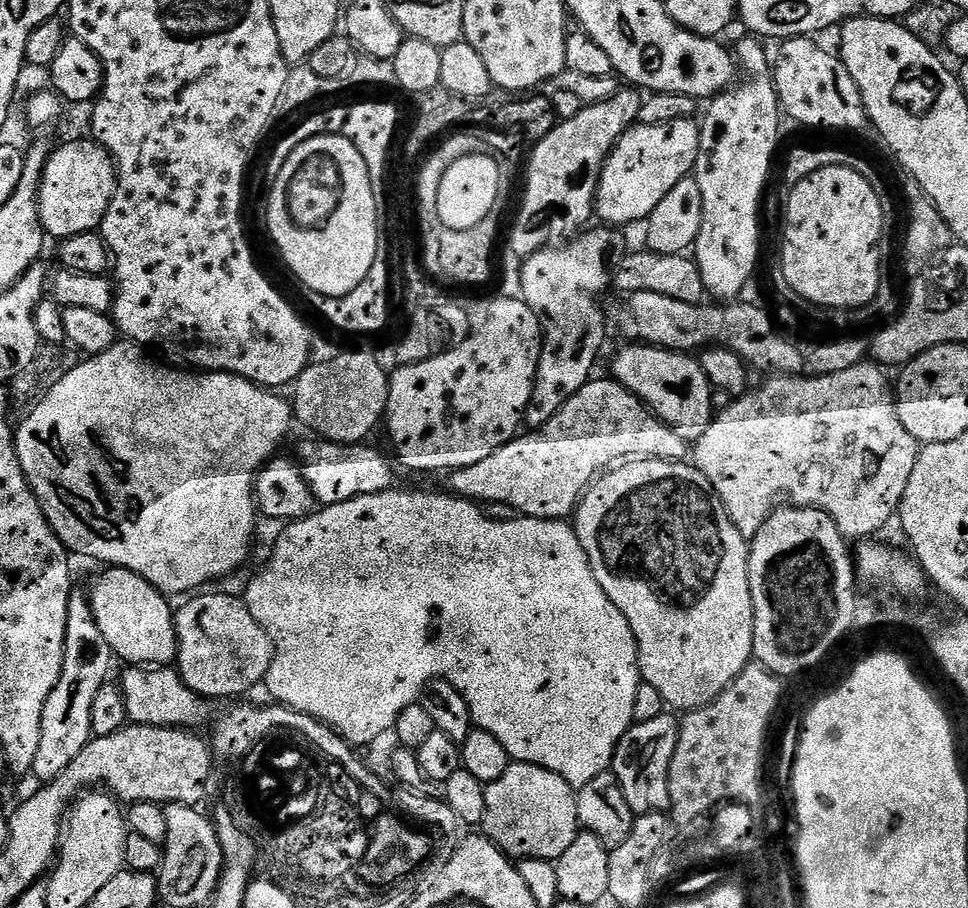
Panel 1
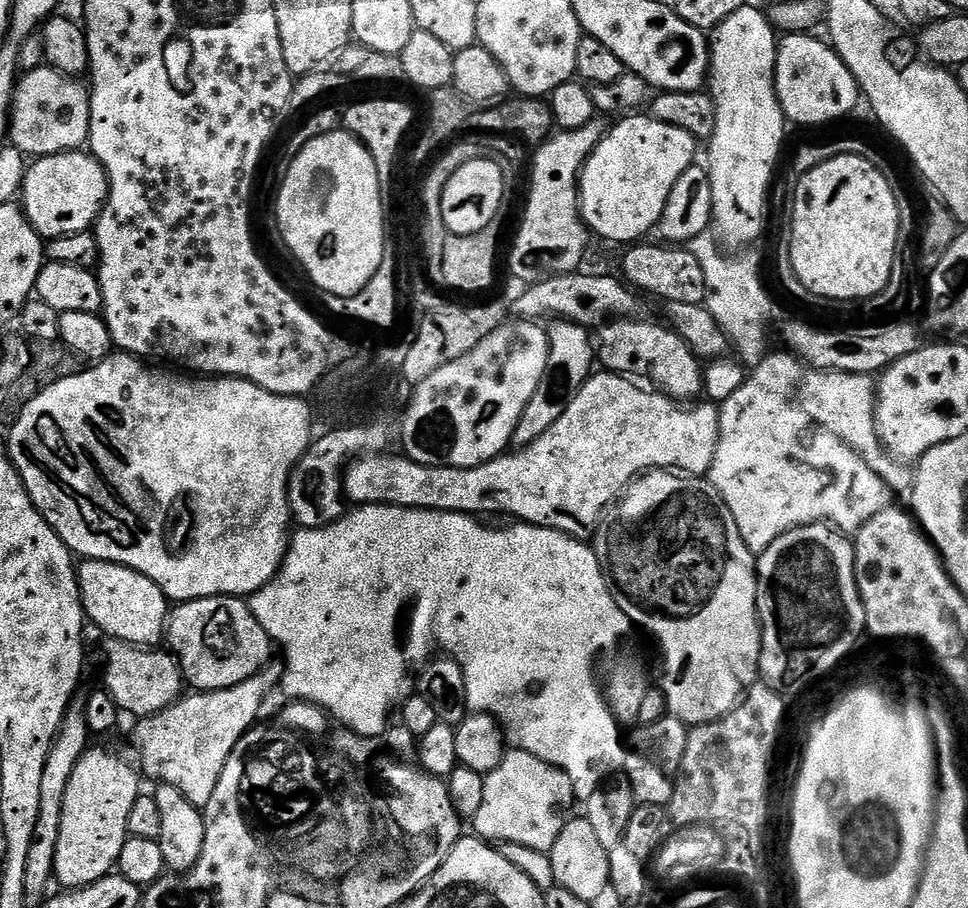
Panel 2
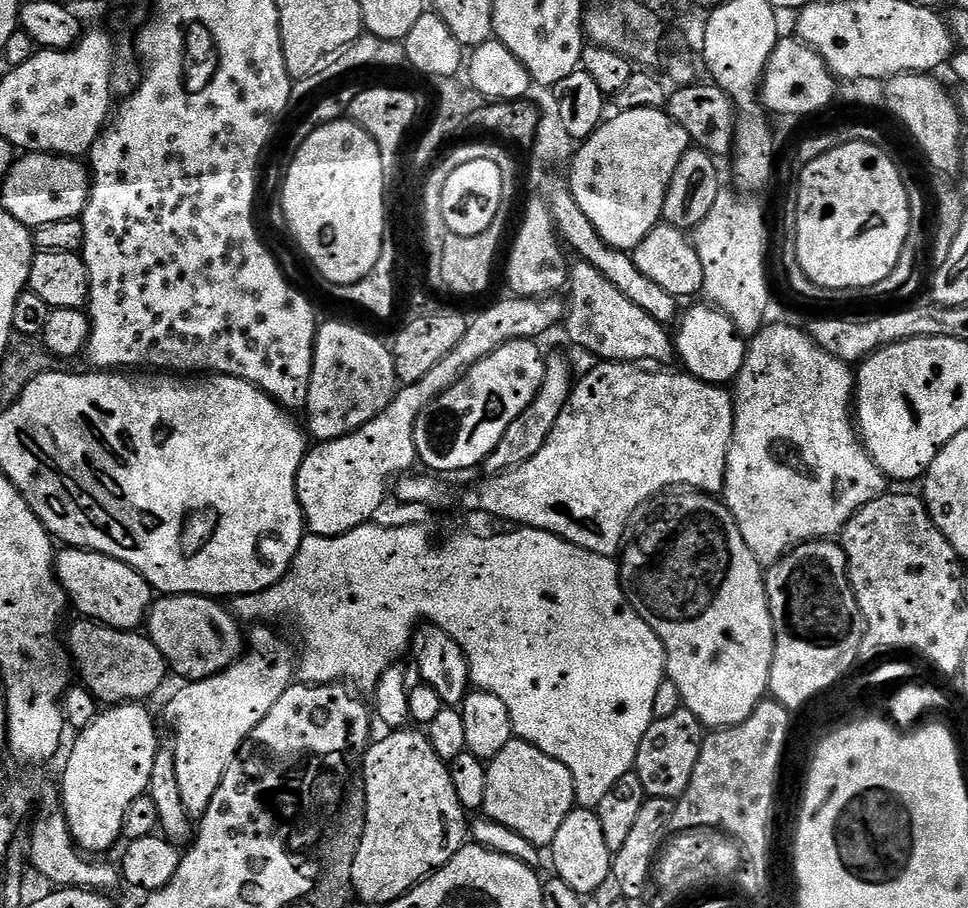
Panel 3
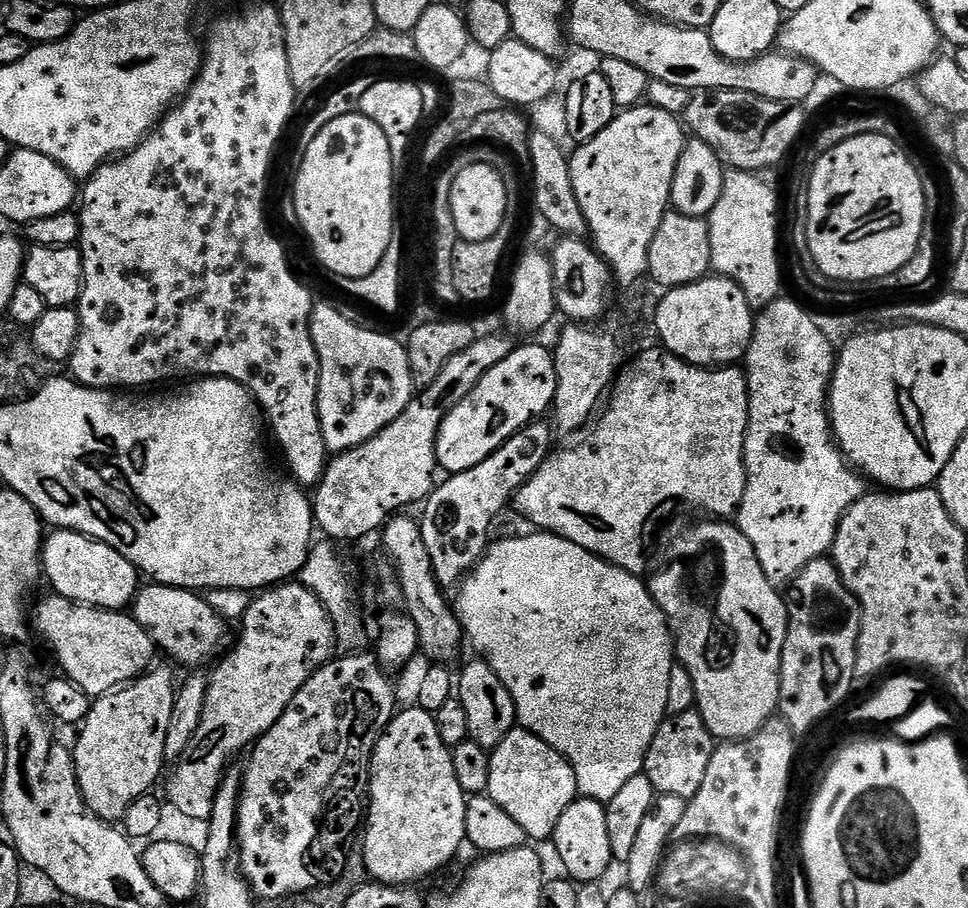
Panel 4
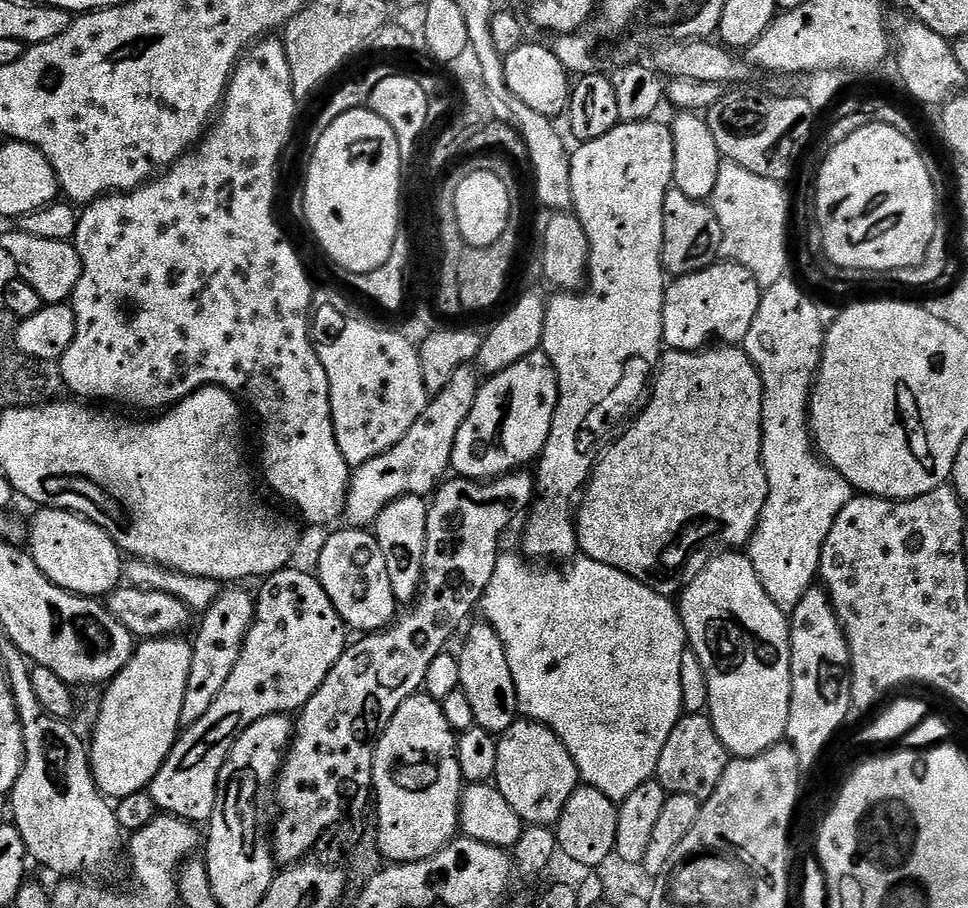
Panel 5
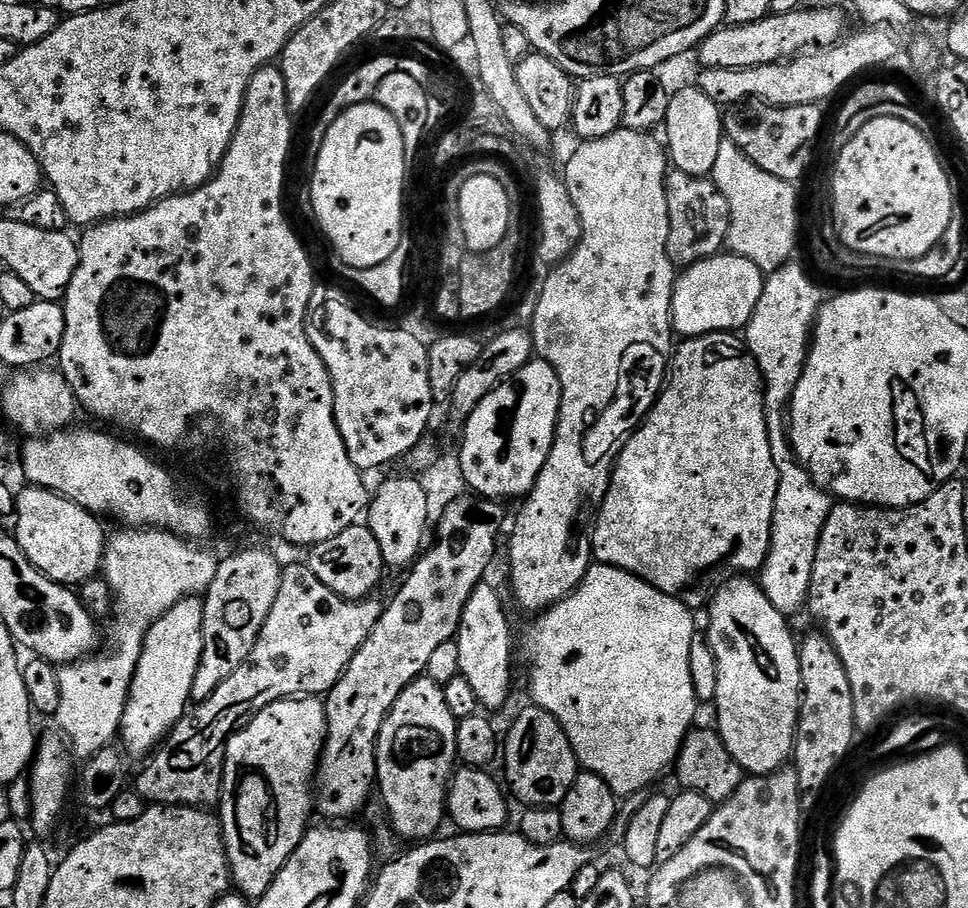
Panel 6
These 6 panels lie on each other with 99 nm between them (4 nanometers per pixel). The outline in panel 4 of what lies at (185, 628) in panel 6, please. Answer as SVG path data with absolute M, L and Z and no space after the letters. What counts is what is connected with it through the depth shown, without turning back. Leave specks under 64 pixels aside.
M156 668L137 676L135 680L119 687L114 692L106 692L93 699L90 714L79 729L80 737L74 745L77 782L81 796L93 816L109 822L123 821L130 802L139 796L147 796L153 791L152 783L166 767L166 730L170 730L170 714L174 714L177 681L172 681L172 672L168 668Z

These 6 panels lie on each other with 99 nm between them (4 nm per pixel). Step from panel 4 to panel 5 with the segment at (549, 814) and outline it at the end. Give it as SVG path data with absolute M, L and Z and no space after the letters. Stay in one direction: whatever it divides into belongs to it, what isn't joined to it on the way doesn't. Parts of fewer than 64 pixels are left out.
M517 718L514 726L510 726L508 732L504 732L498 737L498 770L494 783L498 790L502 790L506 802L510 802L510 806L514 806L515 812L522 817L525 825L554 826L560 821L562 810L566 806L566 802L570 802L574 790L581 783L581 778L574 766L574 758L570 758L570 750L566 750L566 746L562 746L562 742L558 738L558 734L554 734L554 730L550 730L536 720Z

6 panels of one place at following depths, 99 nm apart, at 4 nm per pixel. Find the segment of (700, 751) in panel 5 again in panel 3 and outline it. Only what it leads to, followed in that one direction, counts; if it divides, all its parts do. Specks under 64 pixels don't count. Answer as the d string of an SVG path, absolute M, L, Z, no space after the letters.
M681 706L670 718L653 719L638 746L634 771L649 797L676 800L688 789L694 766L698 766L698 754L704 744L706 729L700 719Z

